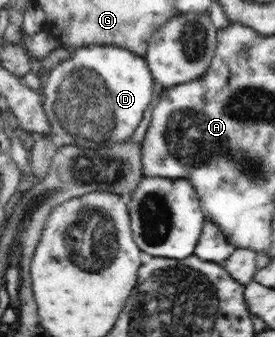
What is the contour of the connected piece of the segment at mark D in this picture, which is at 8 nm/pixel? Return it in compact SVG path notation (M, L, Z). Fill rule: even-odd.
M87 46L57 64L48 76L40 101L57 147L78 145L97 149L131 140L145 111L153 102L156 85L145 58L117 46Z

